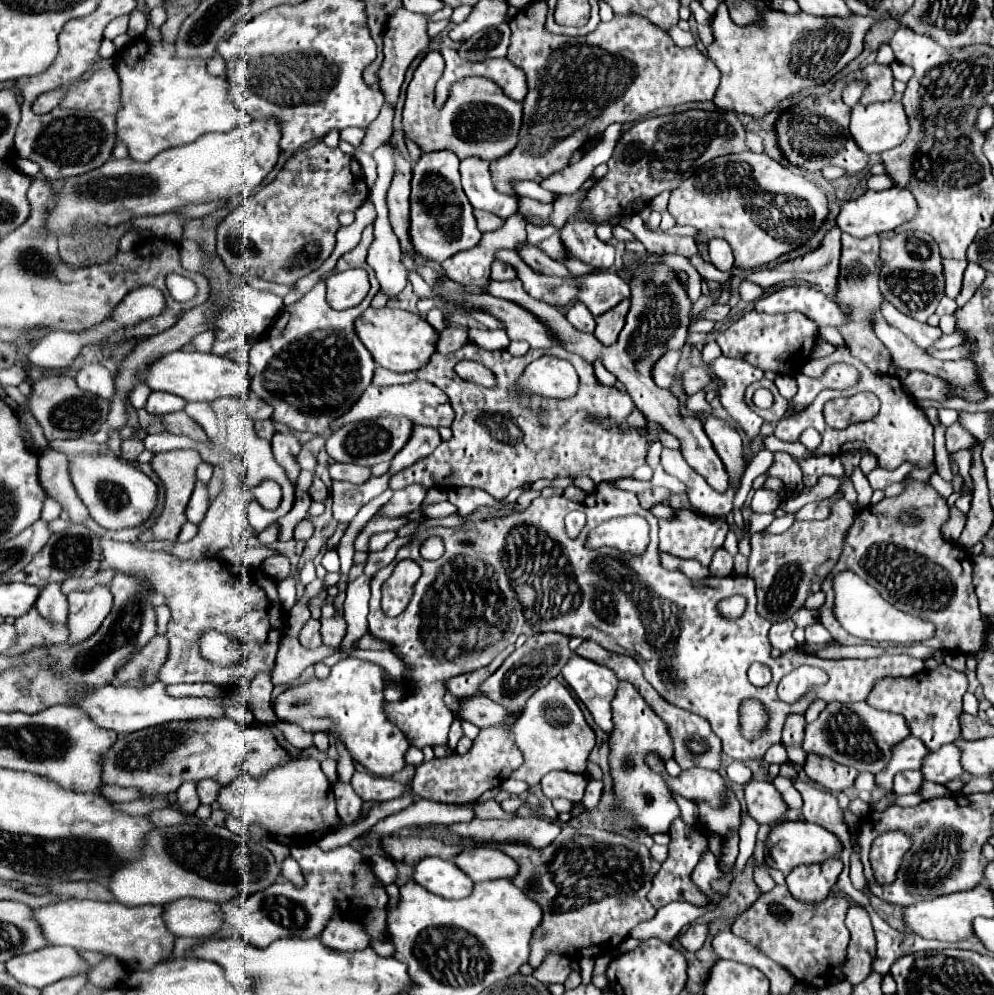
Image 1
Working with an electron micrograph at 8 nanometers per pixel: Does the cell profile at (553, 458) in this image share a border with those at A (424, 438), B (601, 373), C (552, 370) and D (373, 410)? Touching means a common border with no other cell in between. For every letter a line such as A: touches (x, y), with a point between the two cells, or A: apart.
A: touches (417, 460)
B: touches (597, 380)
C: touches (566, 397)
D: touches (451, 407)

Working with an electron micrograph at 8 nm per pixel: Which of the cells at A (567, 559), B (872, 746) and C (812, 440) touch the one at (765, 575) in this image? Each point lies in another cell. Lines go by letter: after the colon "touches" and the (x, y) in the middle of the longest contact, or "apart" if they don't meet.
A: touches (756, 600)
B: apart
C: apart

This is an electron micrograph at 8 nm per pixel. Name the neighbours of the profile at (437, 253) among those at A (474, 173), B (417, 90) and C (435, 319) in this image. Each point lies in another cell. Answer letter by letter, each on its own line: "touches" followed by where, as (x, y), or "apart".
A: touches (462, 187)
B: touches (444, 149)
C: apart

